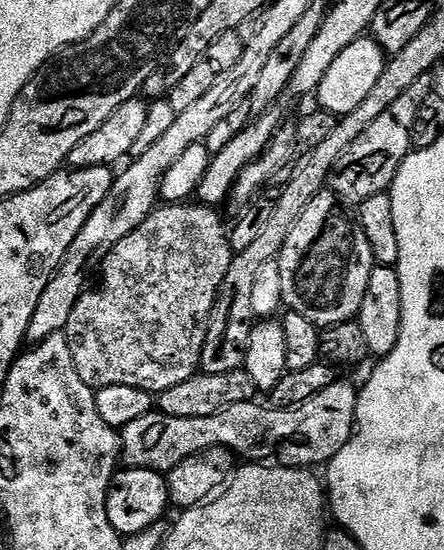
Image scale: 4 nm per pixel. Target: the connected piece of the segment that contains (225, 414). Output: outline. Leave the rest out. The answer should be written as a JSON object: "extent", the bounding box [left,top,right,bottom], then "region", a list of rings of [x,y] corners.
{"extent":[119,381,359,473],"region":[[[338,381],[327,385],[327,389],[323,389],[323,393],[315,393],[315,397],[311,397],[311,401],[303,401],[303,405],[298,407],[282,407],[280,409],[274,409],[272,406],[264,405],[260,407],[257,401],[250,401],[248,403],[240,403],[239,405],[231,405],[227,409],[223,409],[219,413],[215,413],[211,417],[171,417],[170,415],[162,415],[160,413],[150,413],[139,417],[139,421],[131,421],[131,425],[120,428],[119,431],[119,455],[123,460],[126,468],[130,467],[146,467],[152,471],[159,471],[162,473],[168,473],[175,469],[175,465],[179,465],[183,461],[187,461],[187,457],[191,457],[195,453],[200,451],[206,451],[212,447],[225,447],[229,451],[232,451],[234,455],[240,457],[245,461],[252,461],[257,465],[269,465],[273,464],[278,467],[299,467],[302,469],[317,469],[317,466],[327,465],[332,461],[339,453],[339,449],[346,444],[350,436],[353,434],[353,417],[355,415],[355,409],[357,408],[357,396],[359,394],[358,388],[352,387],[349,383],[344,381]]]}

